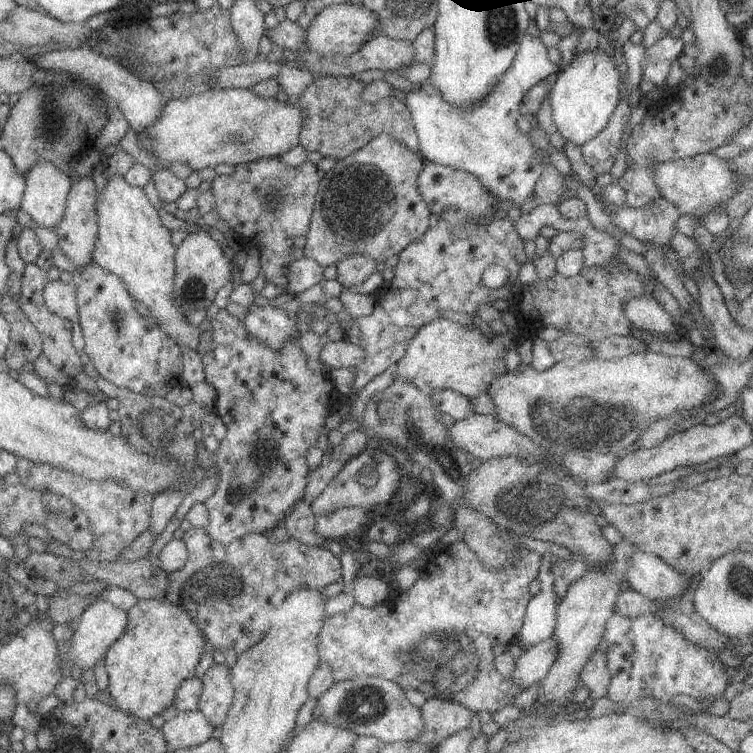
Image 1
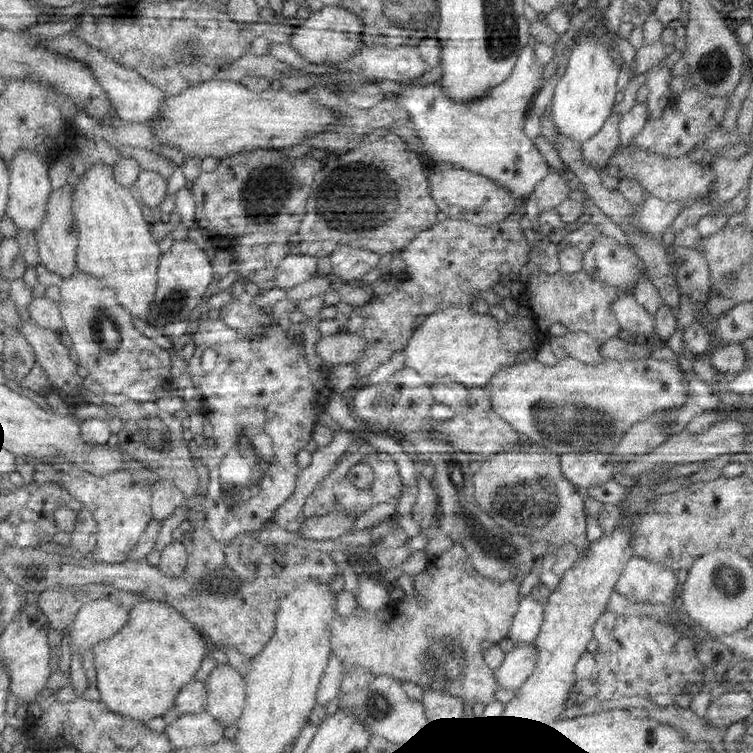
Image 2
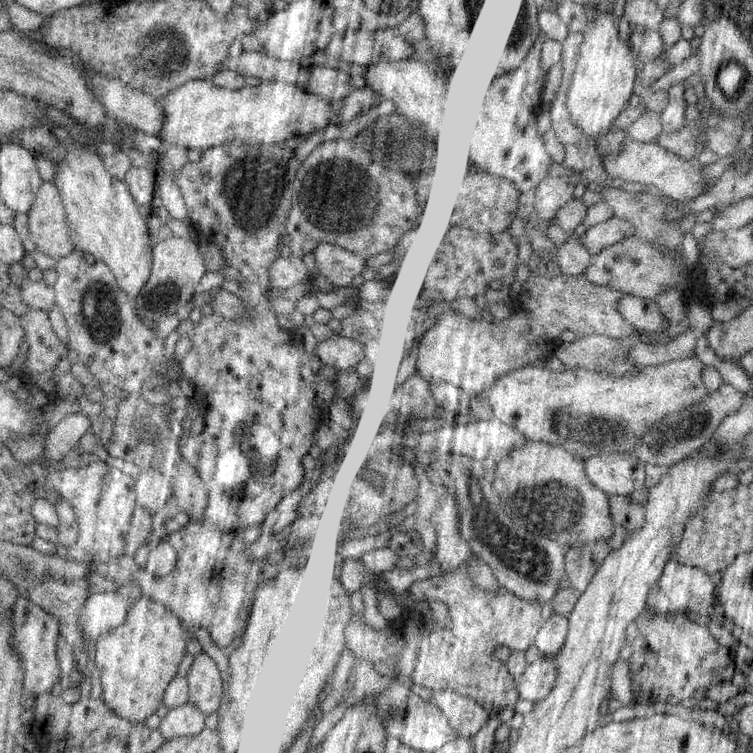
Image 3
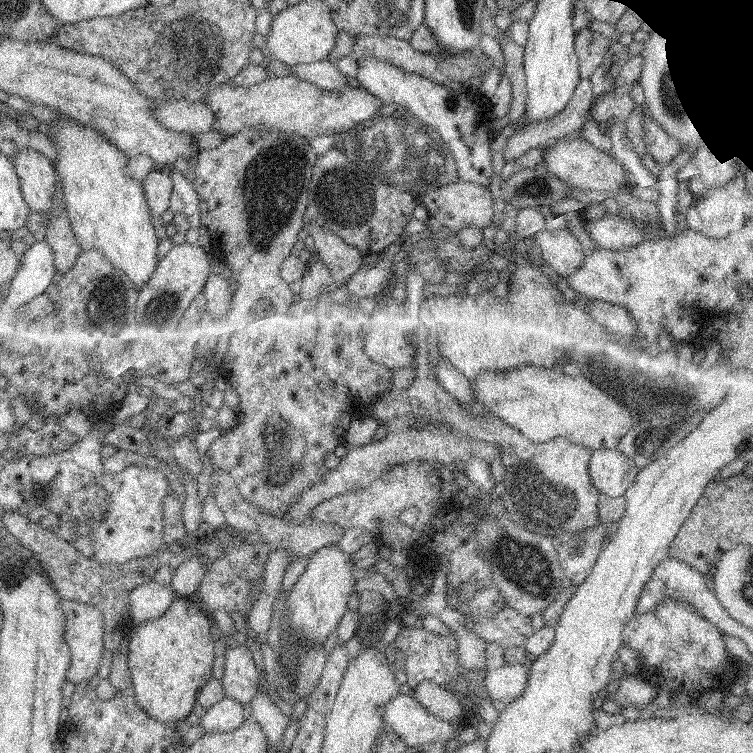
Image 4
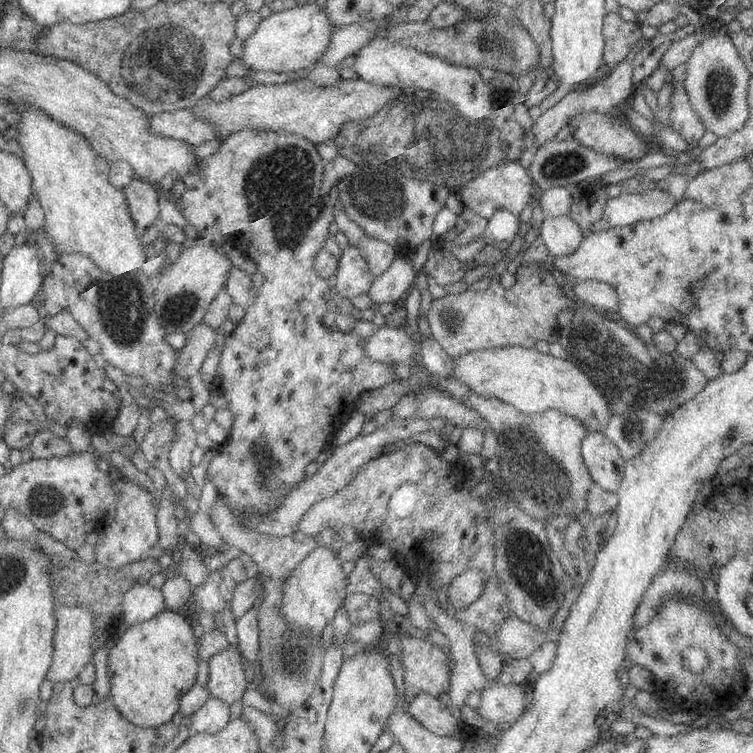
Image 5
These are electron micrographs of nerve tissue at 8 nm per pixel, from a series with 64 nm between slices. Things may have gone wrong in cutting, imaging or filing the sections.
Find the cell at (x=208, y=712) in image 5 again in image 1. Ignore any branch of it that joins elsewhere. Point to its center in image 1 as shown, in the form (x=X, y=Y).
(x=189, y=729)

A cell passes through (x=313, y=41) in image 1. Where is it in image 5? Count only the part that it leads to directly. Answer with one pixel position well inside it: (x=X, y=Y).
(x=290, y=40)

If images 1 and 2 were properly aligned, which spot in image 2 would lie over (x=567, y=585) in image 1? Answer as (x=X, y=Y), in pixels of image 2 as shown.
(x=557, y=584)

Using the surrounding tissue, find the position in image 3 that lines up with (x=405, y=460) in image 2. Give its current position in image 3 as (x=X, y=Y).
(x=419, y=466)

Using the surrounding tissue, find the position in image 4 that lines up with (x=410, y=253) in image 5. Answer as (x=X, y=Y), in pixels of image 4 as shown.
(x=377, y=256)

